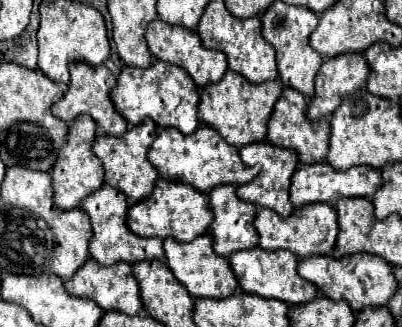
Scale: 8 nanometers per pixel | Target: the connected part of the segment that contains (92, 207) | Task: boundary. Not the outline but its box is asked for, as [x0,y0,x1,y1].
[83,184,165,266]

